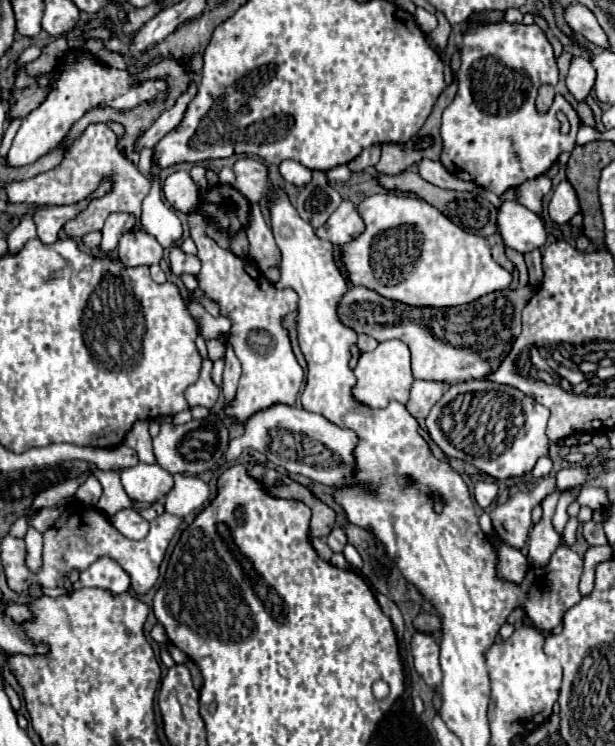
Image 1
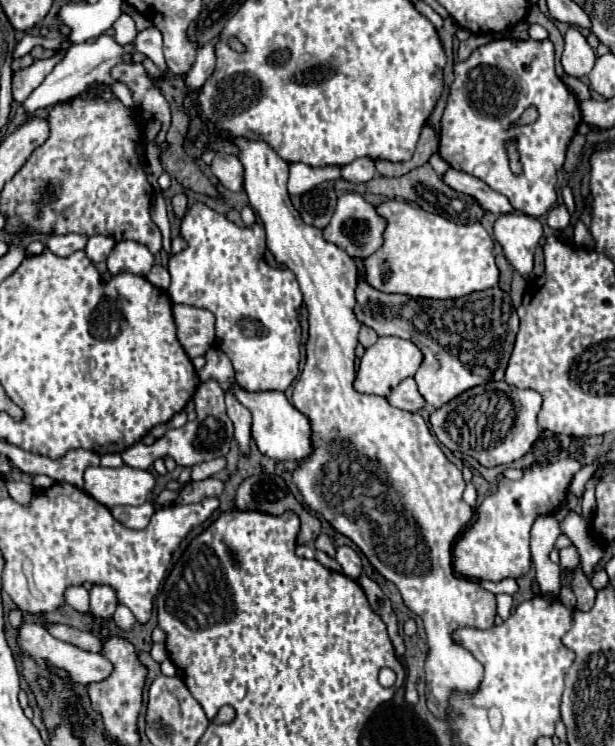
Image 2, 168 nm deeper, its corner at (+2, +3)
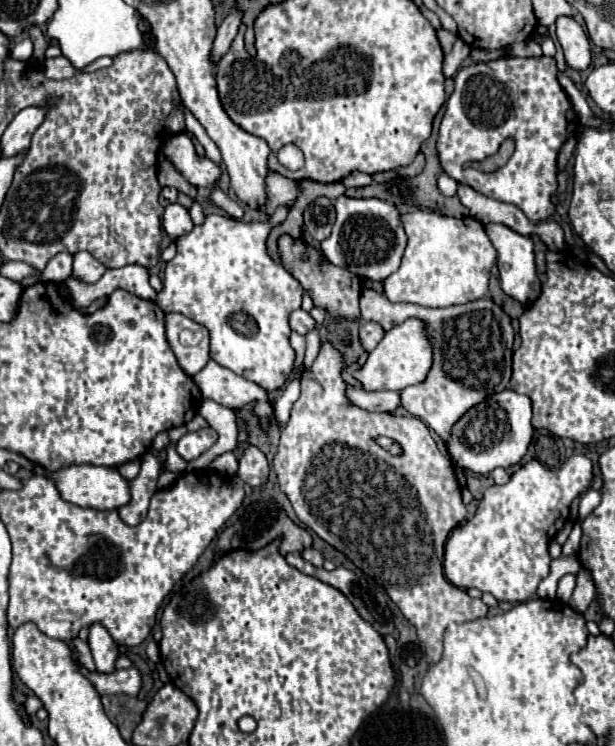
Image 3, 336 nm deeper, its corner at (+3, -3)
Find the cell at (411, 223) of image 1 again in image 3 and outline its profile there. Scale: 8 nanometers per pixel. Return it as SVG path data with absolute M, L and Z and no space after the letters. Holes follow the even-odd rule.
M425 210L403 214L401 220L409 242L399 270L383 282L385 296L391 302L447 308L479 300L487 294L489 272L497 260L497 252L487 238L483 224L479 224L475 218L459 220Z

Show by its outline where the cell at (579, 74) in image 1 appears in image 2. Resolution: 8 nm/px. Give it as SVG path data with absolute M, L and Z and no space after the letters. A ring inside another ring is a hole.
M570 28L566 32L566 48L562 54L562 66L566 70L566 74L574 76L574 78L582 78L588 76L590 70L594 68L596 62L596 54L594 50L588 46L586 38L578 32L578 28Z

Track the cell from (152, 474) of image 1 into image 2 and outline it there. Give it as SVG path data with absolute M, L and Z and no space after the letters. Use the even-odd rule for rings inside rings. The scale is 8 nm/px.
M130 466L86 468L84 482L84 492L106 508L116 504L140 506L148 500L156 486L156 478L148 470Z

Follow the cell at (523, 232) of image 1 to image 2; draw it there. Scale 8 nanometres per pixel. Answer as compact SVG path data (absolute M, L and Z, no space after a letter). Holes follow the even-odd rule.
M510 212L494 222L494 236L500 242L508 262L528 280L534 250L542 238L542 224L534 216Z

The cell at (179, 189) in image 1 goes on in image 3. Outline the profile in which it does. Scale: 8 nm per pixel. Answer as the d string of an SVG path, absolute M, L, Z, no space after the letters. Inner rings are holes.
M169 204L163 214L163 230L173 242L181 238L181 234L189 234L189 230L193 230L189 210L181 204Z

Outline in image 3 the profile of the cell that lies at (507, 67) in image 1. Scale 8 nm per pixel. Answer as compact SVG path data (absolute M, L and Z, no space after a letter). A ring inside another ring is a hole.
M507 56L461 68L453 78L455 92L447 100L445 116L437 138L437 152L445 174L449 174L459 184L467 184L489 198L521 208L531 222L543 222L555 212L551 194L557 190L557 154L563 142L577 132L577 122L579 122L555 74L557 74L555 58L549 56L539 56L539 58ZM505 138L515 140L515 152L503 168L499 168L493 174L485 174L471 166L473 162L481 162L487 156L495 154L499 146L505 142Z

